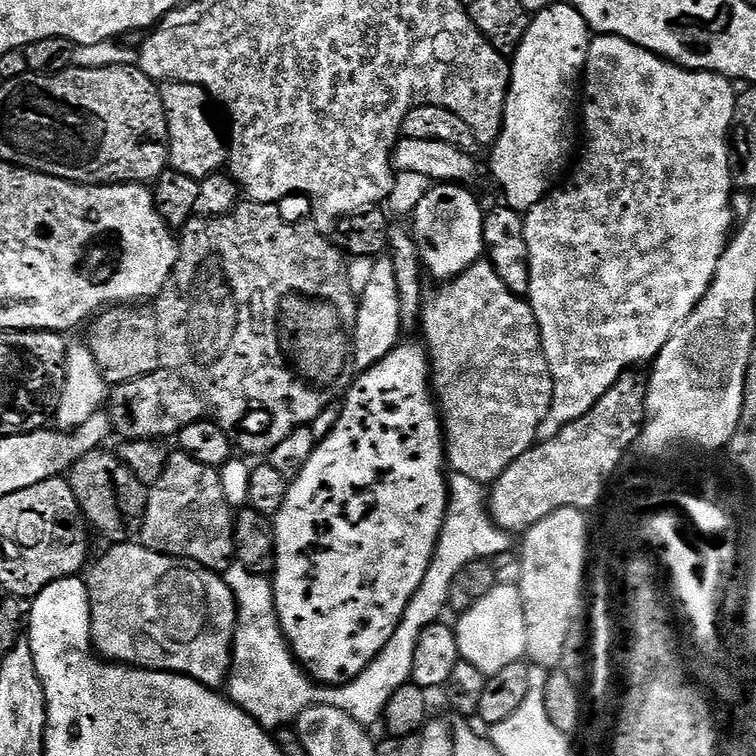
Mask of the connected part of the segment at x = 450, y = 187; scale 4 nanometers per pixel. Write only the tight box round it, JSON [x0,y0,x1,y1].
[410,182,485,282]

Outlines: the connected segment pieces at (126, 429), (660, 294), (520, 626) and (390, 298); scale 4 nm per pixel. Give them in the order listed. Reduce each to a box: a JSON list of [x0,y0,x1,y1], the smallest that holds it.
[[106,366,206,440],[524,34,738,441],[455,583,526,678],[351,254,402,370]]

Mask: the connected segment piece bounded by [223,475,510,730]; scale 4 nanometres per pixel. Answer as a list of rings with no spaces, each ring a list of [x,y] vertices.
[[[453,475],[448,482],[448,491],[448,513],[422,586],[418,586],[414,598],[406,606],[404,617],[394,630],[390,642],[386,642],[384,649],[373,658],[370,666],[366,666],[366,670],[362,670],[362,674],[346,684],[321,684],[304,671],[300,661],[293,656],[280,625],[272,580],[254,574],[239,562],[233,562],[227,572],[223,573],[223,578],[236,599],[232,669],[228,672],[226,681],[228,699],[269,730],[295,725],[305,708],[312,708],[316,704],[334,706],[365,726],[379,725],[386,710],[386,702],[390,702],[394,690],[411,681],[418,638],[422,638],[422,630],[426,630],[426,626],[437,623],[443,617],[440,615],[444,608],[446,612],[449,607],[452,583],[457,574],[470,562],[496,558],[492,556],[500,556],[508,548],[509,533],[496,523],[490,511],[490,496],[485,485],[479,484],[474,478]]]

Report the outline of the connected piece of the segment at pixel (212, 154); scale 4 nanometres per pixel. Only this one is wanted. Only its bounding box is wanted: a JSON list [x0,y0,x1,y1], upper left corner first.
[160,82,229,181]

